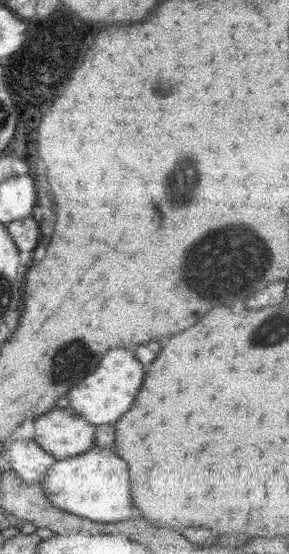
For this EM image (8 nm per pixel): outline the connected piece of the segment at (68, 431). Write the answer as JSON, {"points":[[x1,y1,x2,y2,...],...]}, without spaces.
{"points":[[54,407,34,418,33,440,56,461,85,453,96,446,96,426,70,407]]}

